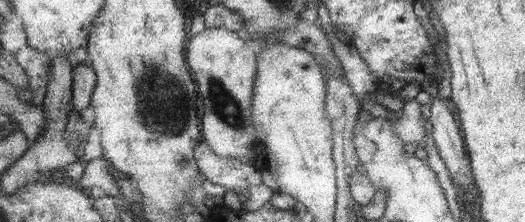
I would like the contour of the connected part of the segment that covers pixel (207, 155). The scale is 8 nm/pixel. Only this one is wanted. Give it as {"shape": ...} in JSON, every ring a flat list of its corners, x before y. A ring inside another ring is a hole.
{"shape":[[206,143,193,148,197,170,206,181,222,186,224,190,241,191,249,186,258,186,261,181,260,169,234,158,216,156]]}

